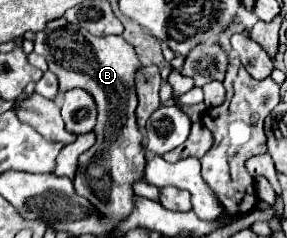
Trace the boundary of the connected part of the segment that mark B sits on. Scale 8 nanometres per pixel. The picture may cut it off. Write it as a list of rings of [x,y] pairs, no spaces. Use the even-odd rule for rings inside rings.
[[[60,17],[46,23],[46,27],[36,33],[34,51],[46,59],[50,71],[58,77],[60,91],[82,87],[94,97],[98,105],[98,123],[94,127],[98,141],[78,159],[74,191],[80,197],[86,197],[98,209],[98,215],[110,221],[122,221],[122,217],[134,209],[132,187],[142,181],[142,169],[146,169],[142,133],[136,125],[138,99],[134,91],[134,73],[140,67],[140,61],[134,47],[118,35],[94,37],[86,29]],[[88,45],[100,47],[88,51]]]

